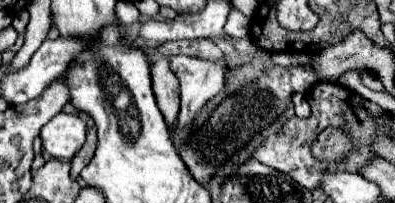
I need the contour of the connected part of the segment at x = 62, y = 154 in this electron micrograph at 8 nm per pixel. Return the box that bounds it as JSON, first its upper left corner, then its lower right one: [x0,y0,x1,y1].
[39,112,87,160]

